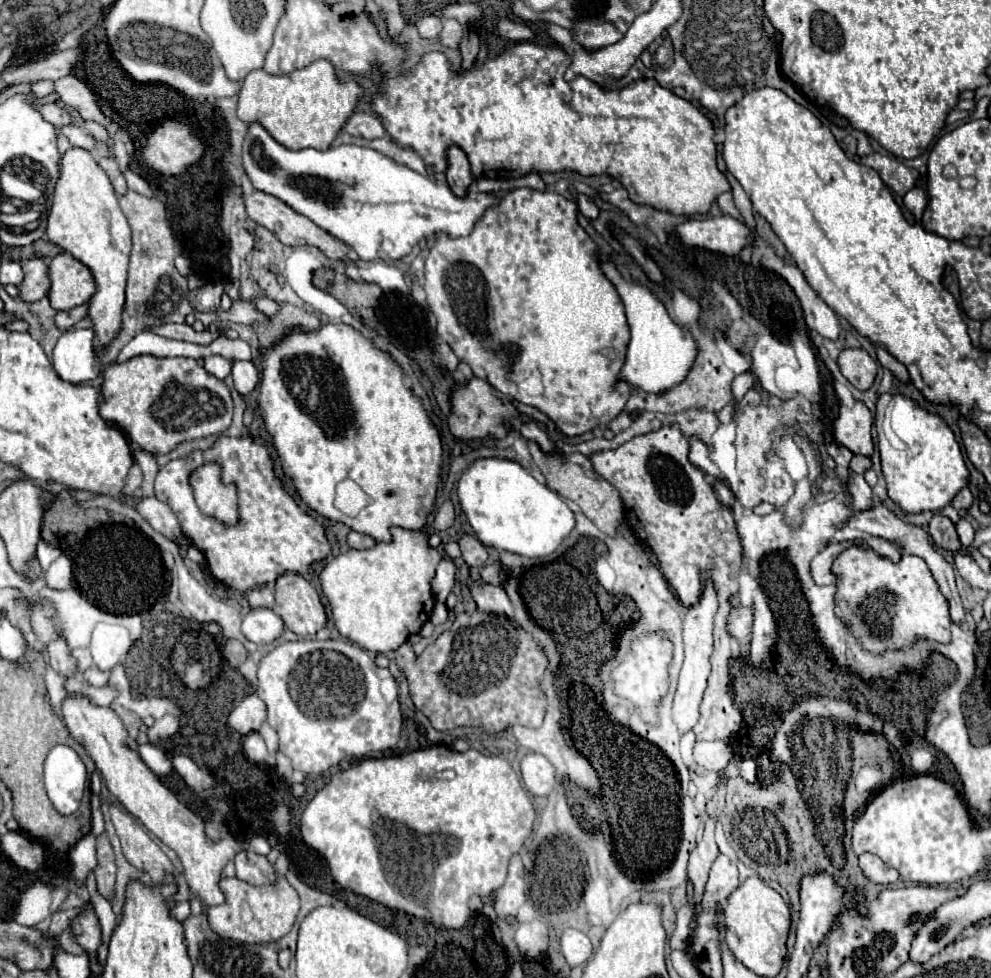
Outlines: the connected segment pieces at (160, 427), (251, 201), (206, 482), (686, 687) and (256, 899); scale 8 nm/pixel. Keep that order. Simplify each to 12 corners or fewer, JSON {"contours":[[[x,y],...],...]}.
{"contours":[[[193,358],[103,370],[99,416],[151,454],[223,434],[225,382]],[[245,194],[247,216],[287,246],[315,246],[329,258],[349,248],[279,198]],[[219,464],[189,476],[205,516],[239,524],[237,488],[221,482]],[[709,580],[683,624],[685,660],[673,700],[681,734],[699,720],[711,674],[713,616]],[[280,849],[273,884],[223,878],[211,928],[243,944],[275,942],[295,924],[299,896]]]}

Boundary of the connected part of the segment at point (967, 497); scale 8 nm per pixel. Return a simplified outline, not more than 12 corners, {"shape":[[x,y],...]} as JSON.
{"shape":[[963,488],[951,502],[957,510],[969,510],[973,494]]}

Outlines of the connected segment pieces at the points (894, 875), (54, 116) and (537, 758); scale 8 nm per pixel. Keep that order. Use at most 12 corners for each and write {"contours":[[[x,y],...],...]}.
{"contours":[[[859,856],[859,866],[871,882],[893,884],[899,872],[879,856]],[[55,104],[41,106],[41,116],[53,126],[71,122],[69,114]],[[541,754],[521,760],[525,788],[547,796],[555,786],[555,768]]]}

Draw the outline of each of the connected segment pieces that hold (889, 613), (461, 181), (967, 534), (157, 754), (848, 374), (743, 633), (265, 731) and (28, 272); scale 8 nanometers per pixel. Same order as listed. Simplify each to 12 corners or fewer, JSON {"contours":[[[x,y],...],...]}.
{"contours":[[[853,546],[835,612],[863,648],[949,642],[949,602],[919,556]],[[447,150],[447,184],[465,196],[473,180],[463,150]],[[963,518],[955,524],[961,544],[967,546],[973,542],[971,524]],[[137,744],[145,764],[159,776],[171,772],[171,760],[153,744]],[[861,348],[839,354],[843,376],[857,388],[869,390],[875,360]],[[739,598],[731,600],[729,634],[739,642],[753,624],[753,608],[743,608]],[[265,722],[259,728],[267,750],[271,754],[277,752],[277,734]],[[41,258],[21,262],[25,278],[19,300],[47,296],[49,276]]]}

